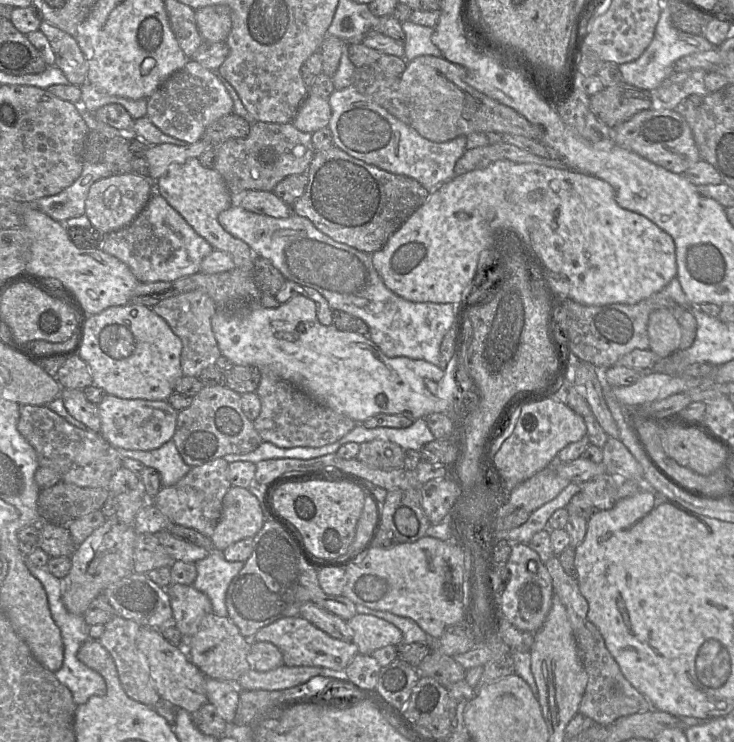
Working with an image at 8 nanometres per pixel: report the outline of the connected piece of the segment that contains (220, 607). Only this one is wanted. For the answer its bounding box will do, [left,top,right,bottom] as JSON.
[192,551,244,617]

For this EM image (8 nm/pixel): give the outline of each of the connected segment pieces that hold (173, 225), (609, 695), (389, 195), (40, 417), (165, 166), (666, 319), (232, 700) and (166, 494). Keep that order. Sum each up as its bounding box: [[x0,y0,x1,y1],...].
[[101,193,214,283],[545,555,652,725],[292,145,431,254],[17,405,122,488],[145,140,210,182],[647,309,681,358],[205,677,240,723],[150,458,231,538]]

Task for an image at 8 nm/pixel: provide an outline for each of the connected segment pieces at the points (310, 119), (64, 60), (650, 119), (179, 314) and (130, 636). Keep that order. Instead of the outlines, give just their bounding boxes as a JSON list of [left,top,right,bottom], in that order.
[[292,94,332,134],[39,20,88,86],[612,106,700,174],[152,290,222,376],[97,616,161,707]]

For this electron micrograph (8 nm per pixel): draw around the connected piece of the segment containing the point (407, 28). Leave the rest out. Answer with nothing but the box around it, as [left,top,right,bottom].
[401,21,442,63]

